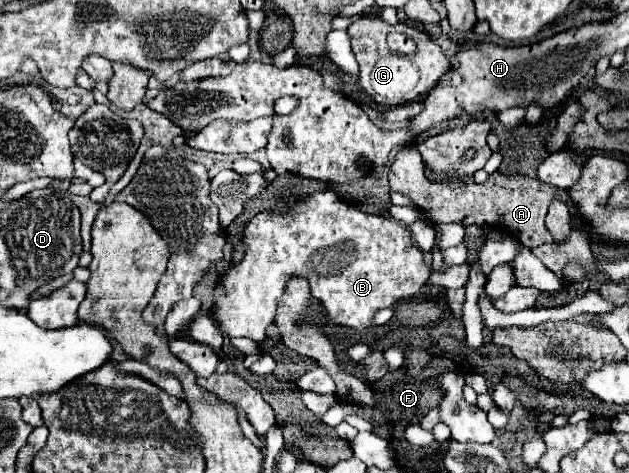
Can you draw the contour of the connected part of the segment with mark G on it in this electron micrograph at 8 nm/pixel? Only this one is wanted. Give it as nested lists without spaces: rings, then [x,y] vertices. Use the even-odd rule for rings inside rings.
[[[359,18],[355,20],[349,28],[349,36],[351,36],[351,48],[353,54],[361,66],[361,88],[373,96],[379,104],[383,106],[401,106],[405,102],[415,102],[415,100],[423,100],[425,94],[433,88],[435,82],[439,82],[439,78],[449,70],[451,62],[449,58],[441,52],[441,48],[431,40],[431,36],[415,26],[409,24],[387,24],[381,18]],[[389,32],[403,32],[407,36],[411,36],[417,44],[417,56],[399,56],[399,54],[391,54],[389,50],[377,50],[377,48],[387,48],[385,44],[385,36]]]

